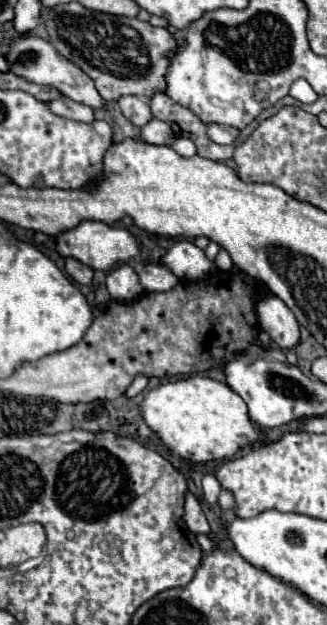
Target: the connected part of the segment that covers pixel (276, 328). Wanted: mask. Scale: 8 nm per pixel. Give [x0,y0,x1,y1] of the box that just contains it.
[258,293,300,349]

